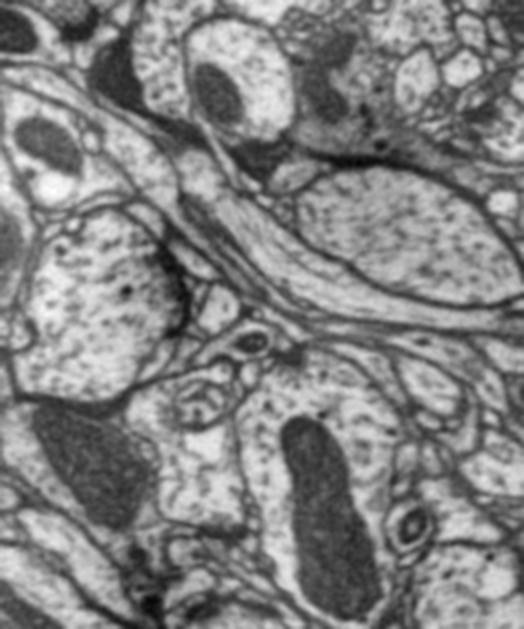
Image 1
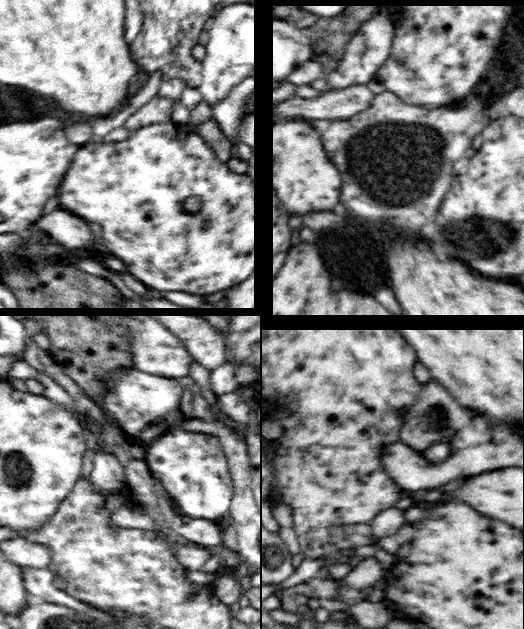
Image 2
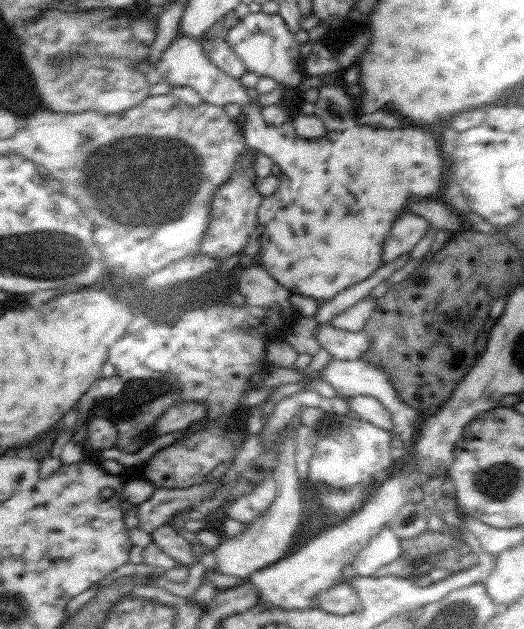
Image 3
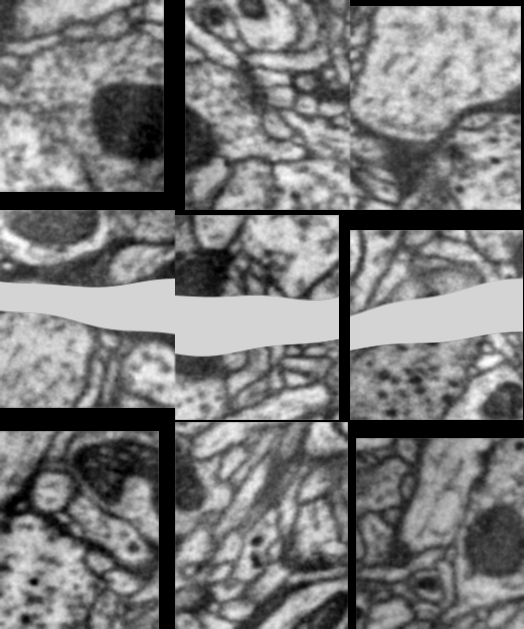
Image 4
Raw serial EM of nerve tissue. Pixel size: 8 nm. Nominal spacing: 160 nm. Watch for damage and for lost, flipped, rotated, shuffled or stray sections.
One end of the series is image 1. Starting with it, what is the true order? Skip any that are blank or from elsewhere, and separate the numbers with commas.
1, 2, 3, 4

